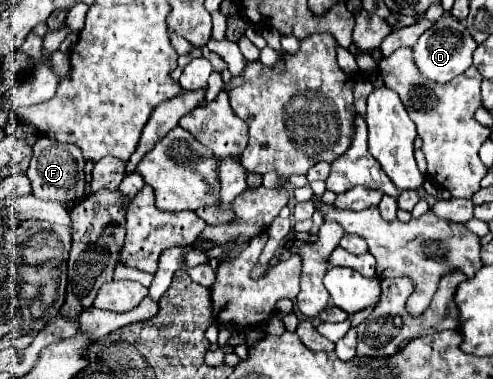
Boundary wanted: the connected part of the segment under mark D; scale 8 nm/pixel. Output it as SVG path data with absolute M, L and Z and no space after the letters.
M443 16L413 46L413 60L421 76L425 76L427 80L433 80L433 84L447 84L449 80L463 74L471 66L471 56L475 48L477 44L469 36L465 24L453 16Z

